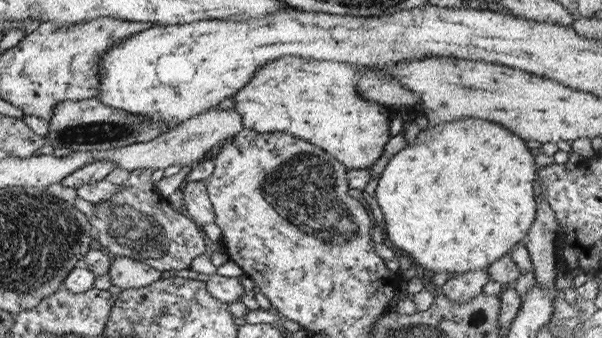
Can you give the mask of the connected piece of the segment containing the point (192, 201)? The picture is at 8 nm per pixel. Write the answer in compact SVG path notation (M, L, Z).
M201 181L188 182L182 185L183 200L187 214L200 226L213 224L216 213L212 202L209 200L206 186Z

